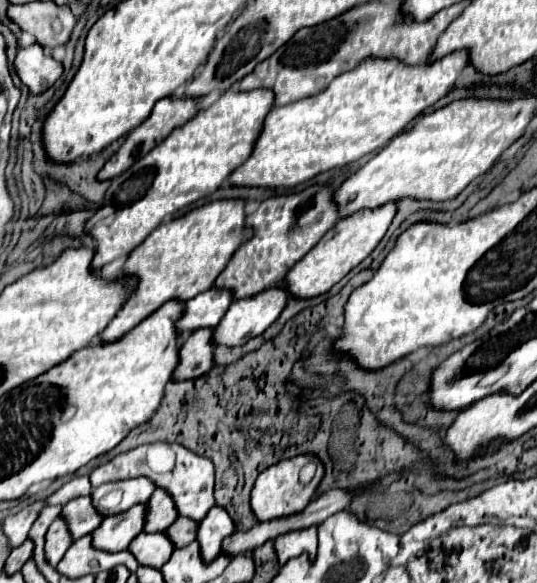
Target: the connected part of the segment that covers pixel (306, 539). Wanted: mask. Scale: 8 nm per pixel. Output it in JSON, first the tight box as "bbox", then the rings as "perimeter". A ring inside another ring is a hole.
{"bbox":[275,527,317,565],"perimeter":[[[307,527],[301,531],[291,531],[275,539],[275,549],[279,555],[279,563],[285,565],[289,559],[299,557],[301,553],[307,553],[311,561],[315,561],[317,555],[317,527]]]}

